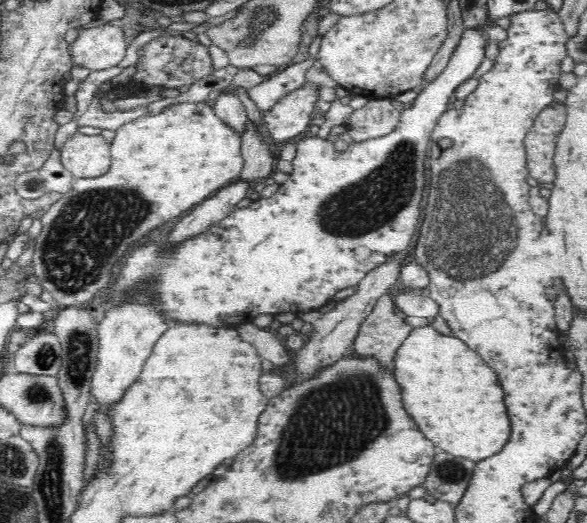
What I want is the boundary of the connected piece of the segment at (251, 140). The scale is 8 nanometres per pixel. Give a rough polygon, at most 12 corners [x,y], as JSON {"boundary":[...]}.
{"boundary":[[249,120],[239,151],[243,163],[235,181],[262,181],[275,158]]}

